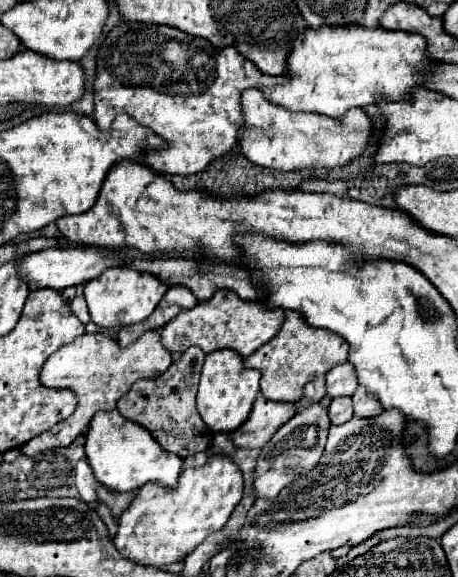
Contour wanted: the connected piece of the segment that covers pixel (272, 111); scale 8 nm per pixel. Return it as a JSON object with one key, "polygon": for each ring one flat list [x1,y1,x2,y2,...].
{"polygon":[[257,88,245,90,241,94,241,104,243,126,239,130,237,146,245,158,263,168,295,170,307,166,343,166,365,150,371,136,371,120,361,108,351,108,339,118,327,118,311,112,291,112,263,98]]}

